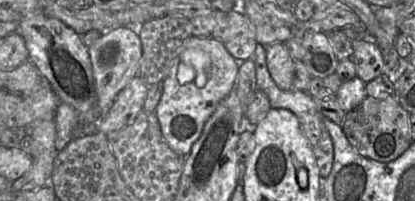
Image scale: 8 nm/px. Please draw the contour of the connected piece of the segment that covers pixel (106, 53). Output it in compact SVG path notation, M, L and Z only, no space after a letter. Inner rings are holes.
M118 27L102 33L101 37L89 47L100 118L112 106L118 93L133 77L138 75L142 58L142 43L136 28Z

